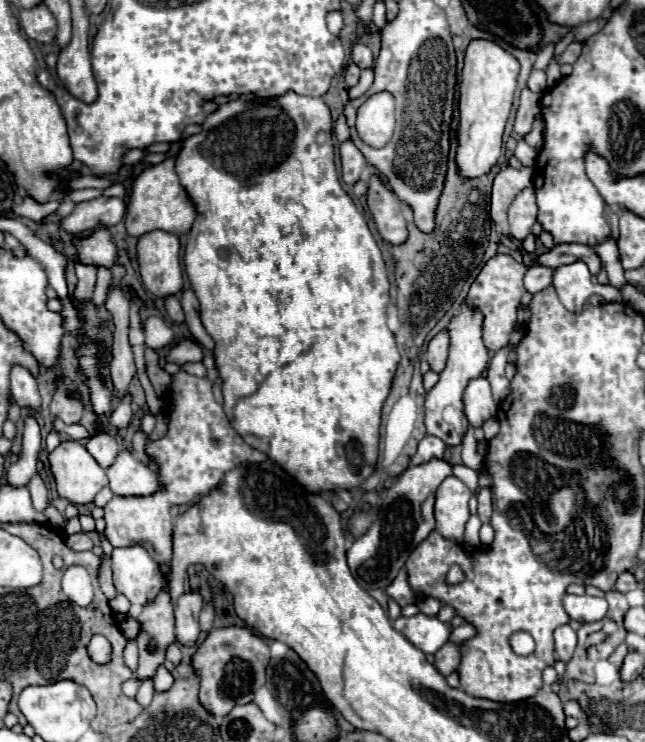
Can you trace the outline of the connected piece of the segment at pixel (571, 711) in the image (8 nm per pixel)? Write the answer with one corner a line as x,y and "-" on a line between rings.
570,700
564,704
564,712
566,712
567,717
580,718
580,720
588,720
586,712
582,710
582,706
576,702
576,700

